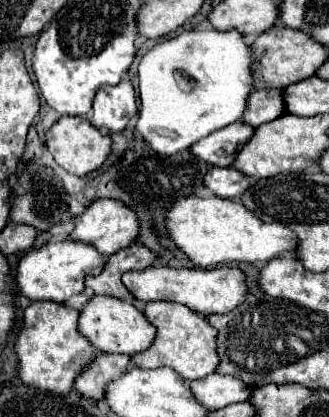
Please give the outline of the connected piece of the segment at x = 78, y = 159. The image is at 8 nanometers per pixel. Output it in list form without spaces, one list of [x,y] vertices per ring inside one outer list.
[[[61,117],[49,131],[47,131],[47,147],[51,155],[55,157],[57,165],[61,165],[67,173],[73,175],[87,175],[91,171],[97,171],[105,159],[111,153],[111,137],[101,135],[87,119],[83,117]]]

